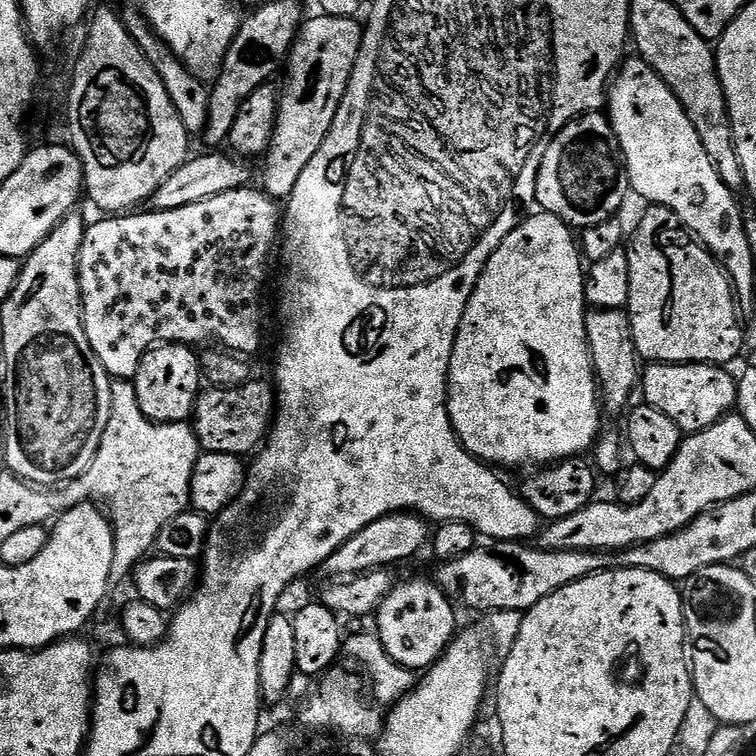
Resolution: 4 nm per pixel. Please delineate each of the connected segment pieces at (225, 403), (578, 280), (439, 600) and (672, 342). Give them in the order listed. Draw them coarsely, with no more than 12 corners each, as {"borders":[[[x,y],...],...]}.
{"borders":[[[271,383],[209,387],[190,421],[204,452],[247,457],[274,423]],[[543,210],[458,326],[448,417],[489,466],[589,451],[577,237]],[[428,580],[393,583],[375,635],[427,670],[457,635],[453,601]],[[670,209],[626,248],[641,361],[731,365],[728,273]]]}

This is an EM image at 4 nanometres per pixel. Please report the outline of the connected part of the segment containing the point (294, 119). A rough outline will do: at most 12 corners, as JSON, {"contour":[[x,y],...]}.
{"contour":[[305,19],[286,59],[263,191],[291,196],[326,142],[364,40]]}

